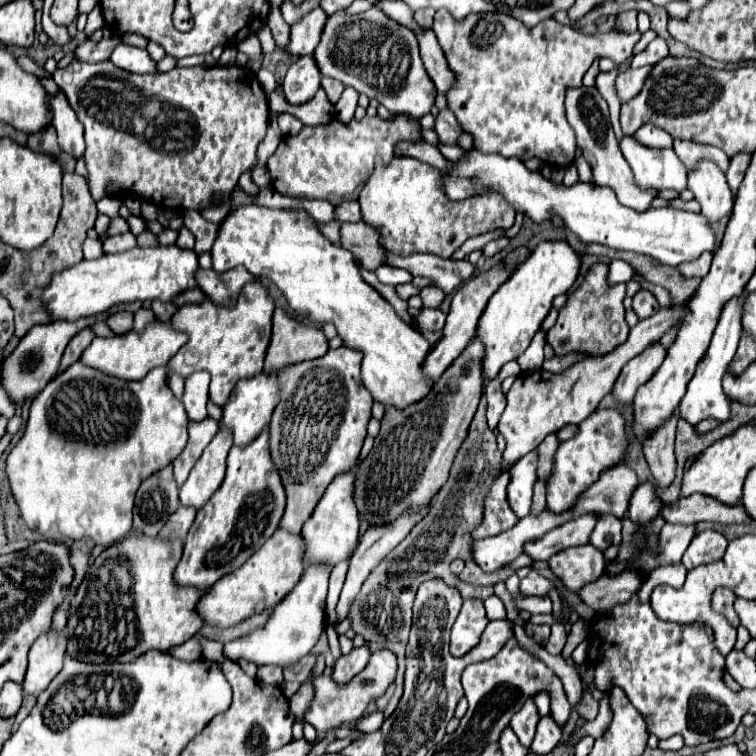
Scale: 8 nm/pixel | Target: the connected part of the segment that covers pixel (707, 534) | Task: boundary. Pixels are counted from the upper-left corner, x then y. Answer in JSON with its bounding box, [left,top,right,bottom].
[683,530,727,570]

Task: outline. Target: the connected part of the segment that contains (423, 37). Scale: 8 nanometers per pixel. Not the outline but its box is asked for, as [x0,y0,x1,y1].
[417,28,455,94]

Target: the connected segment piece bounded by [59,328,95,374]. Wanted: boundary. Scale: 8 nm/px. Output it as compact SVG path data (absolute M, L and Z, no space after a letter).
M85 328L85 330L81 330L77 336L73 336L73 338L71 338L71 342L67 344L65 354L63 354L63 358L61 358L59 374L61 374L61 372L65 372L71 364L75 364L75 362L81 358L83 350L91 344L91 340L93 340L93 338L95 338L95 336L93 336L91 328Z

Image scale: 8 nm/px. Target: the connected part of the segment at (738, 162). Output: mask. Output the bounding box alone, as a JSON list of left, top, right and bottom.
[727,154,751,194]

